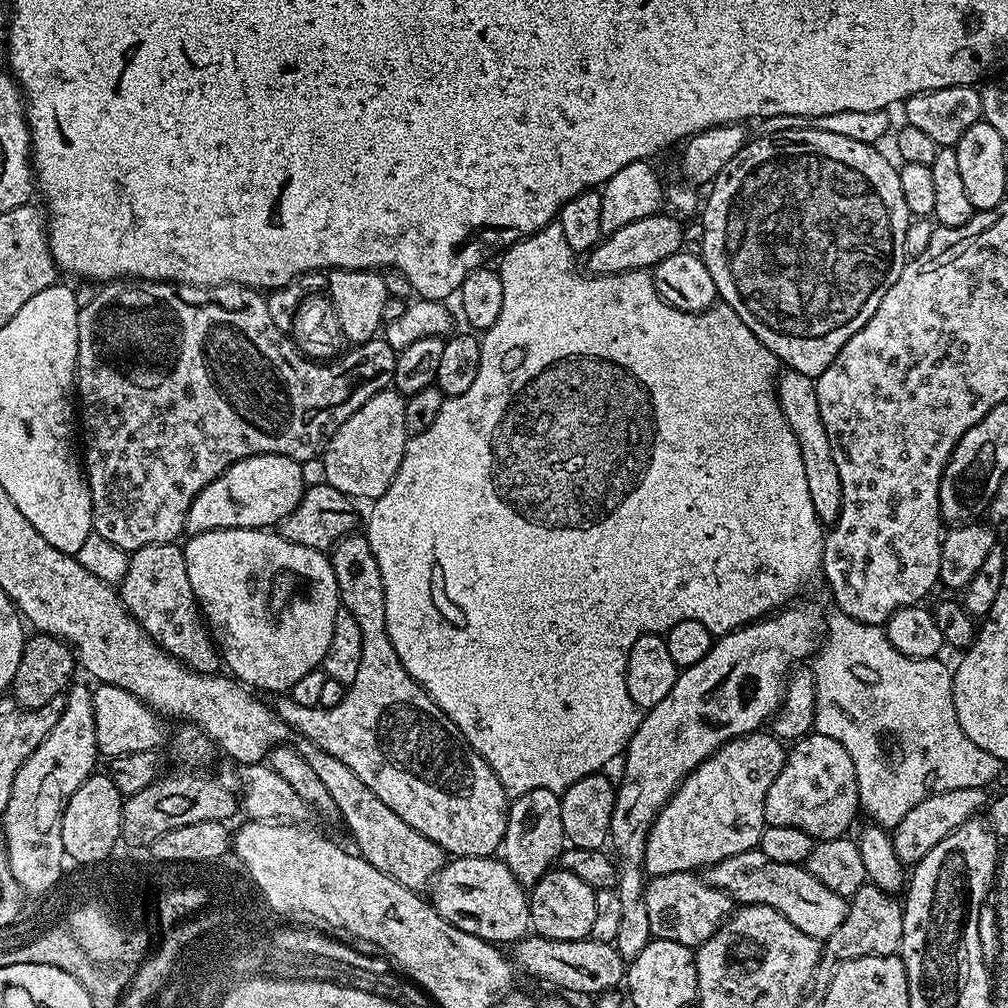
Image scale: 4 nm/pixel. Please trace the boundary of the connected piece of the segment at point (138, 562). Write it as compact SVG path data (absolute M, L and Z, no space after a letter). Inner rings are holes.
M179 543L151 544L131 553L118 591L125 610L171 656L195 672L216 674L221 671L222 657L196 602L196 595L190 586L190 574L186 574L184 549Z

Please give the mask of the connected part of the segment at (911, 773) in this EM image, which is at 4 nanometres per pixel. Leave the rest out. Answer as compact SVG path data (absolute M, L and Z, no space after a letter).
M839 610L833 611L833 616L827 621L826 639L821 643L815 653L811 669L816 675L816 726L815 731L826 734L826 738L834 738L834 742L842 742L846 754L850 754L850 762L854 762L854 774L858 782L858 794L860 795L860 808L868 815L871 823L878 824L882 828L893 830L902 822L906 814L918 803L936 792L959 790L962 787L976 787L987 789L988 783L999 774L1002 762L994 754L982 750L970 738L966 738L966 730L958 722L958 714L954 710L954 698L952 697L952 673L951 667L947 668L940 658L919 660L918 657L907 657L900 653L885 639L885 629L874 624L863 624L846 613Z

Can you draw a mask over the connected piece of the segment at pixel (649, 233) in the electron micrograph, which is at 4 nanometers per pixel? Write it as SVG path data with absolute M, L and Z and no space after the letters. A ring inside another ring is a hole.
M664 215L641 218L616 233L607 233L600 243L587 253L587 271L597 276L613 276L616 272L652 270L658 262L670 258L670 254L681 251L685 247L684 228L675 220L675 215Z

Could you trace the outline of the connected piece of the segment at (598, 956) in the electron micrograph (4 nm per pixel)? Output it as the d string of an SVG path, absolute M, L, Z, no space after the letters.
M529 934L511 945L510 959L519 971L521 968L528 976L537 976L556 988L565 988L568 992L585 992L592 997L613 991L623 983L626 976L626 962L621 958L616 945L591 938L555 940Z

